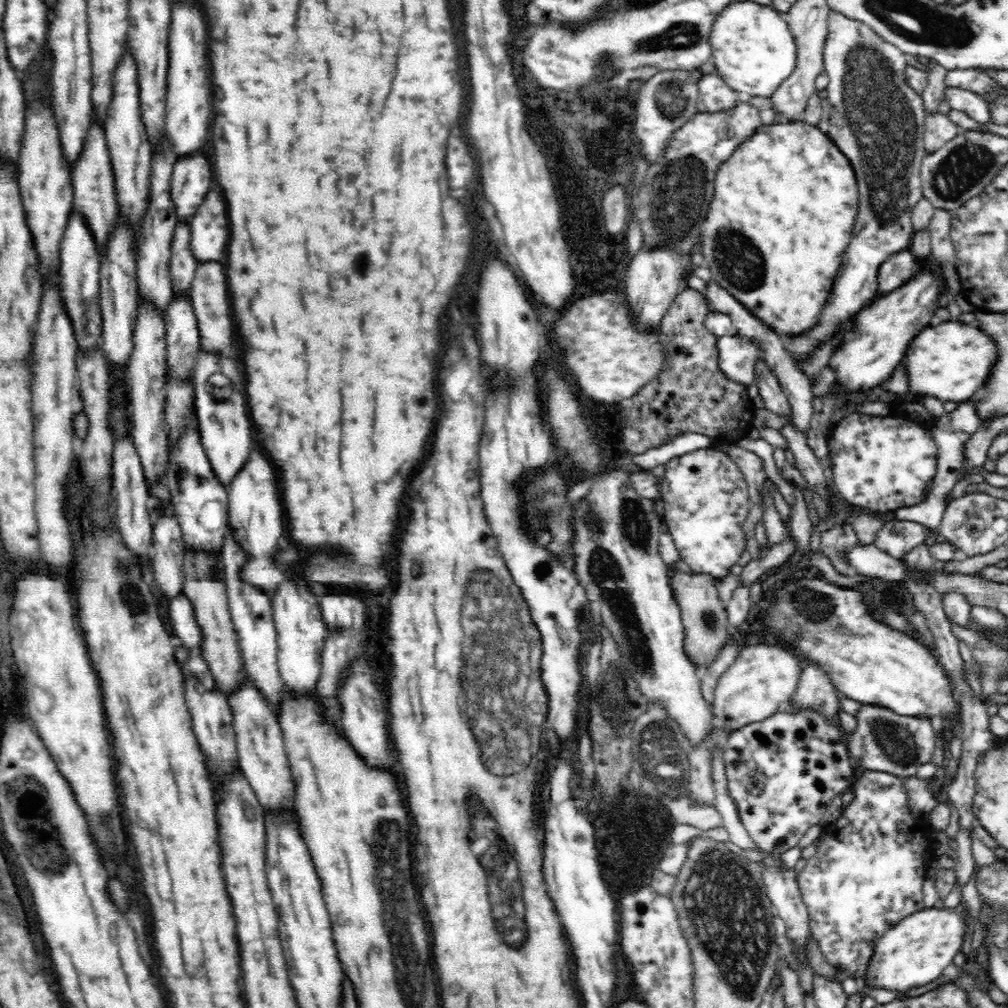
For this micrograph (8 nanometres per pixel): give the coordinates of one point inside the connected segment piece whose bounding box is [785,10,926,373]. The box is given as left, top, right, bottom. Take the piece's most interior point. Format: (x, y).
(878, 120)

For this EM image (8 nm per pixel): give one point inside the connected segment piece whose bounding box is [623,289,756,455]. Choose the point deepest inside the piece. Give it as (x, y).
(691, 394)

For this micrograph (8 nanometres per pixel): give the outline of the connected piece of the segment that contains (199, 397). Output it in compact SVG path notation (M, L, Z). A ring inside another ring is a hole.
M200 350L194 368L194 414L197 419L198 434L200 434L205 454L208 455L213 474L216 474L217 480L224 483L226 487L248 462L248 455L250 455L254 444L252 424L248 424L248 411L245 410L244 392L240 392L240 388L242 388L240 380L244 380L244 378L242 378L242 372L238 370L234 360L222 358L219 353ZM214 374L222 374L224 378L229 380L230 396L226 396L224 400L216 400L208 392L208 380Z

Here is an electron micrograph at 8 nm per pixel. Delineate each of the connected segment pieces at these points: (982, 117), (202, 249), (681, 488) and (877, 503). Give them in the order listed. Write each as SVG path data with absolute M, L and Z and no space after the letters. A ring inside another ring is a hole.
M946 88L945 96L952 109L964 112L980 124L991 122L989 104L976 93L960 88Z
M214 188L210 189L188 223L192 226L190 245L194 250L193 258L198 258L200 263L218 262L224 256L230 236L228 214L222 194L216 192Z
M717 447L702 448L672 458L665 464L664 480L660 488L663 496L660 507L662 522L673 538L683 562L694 572L716 578L737 570L737 562L746 546L742 526L748 516L751 502L746 480L732 459Z
M852 413L829 433L827 449L838 496L869 512L918 506L928 496L938 470L937 444L930 425L916 423L903 414L880 417Z

